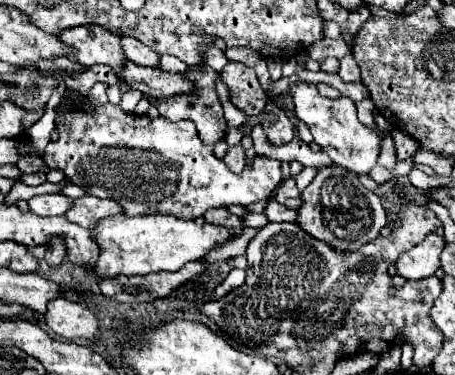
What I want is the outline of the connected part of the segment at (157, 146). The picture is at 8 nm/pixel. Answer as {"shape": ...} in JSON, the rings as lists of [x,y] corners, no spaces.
{"shape":[[[61,97],[61,105],[69,107],[69,113],[57,115],[55,125],[59,139],[51,141],[43,153],[43,161],[49,169],[61,169],[73,185],[85,189],[87,195],[101,199],[113,199],[123,207],[123,213],[133,215],[175,215],[185,219],[197,219],[207,209],[229,207],[229,205],[251,205],[269,199],[275,187],[283,181],[281,161],[271,157],[257,157],[253,167],[245,167],[243,173],[235,175],[213,155],[213,147],[205,147],[197,137],[191,121],[167,121],[165,117],[149,119],[147,115],[129,115],[119,105],[93,105],[89,99]]]}

